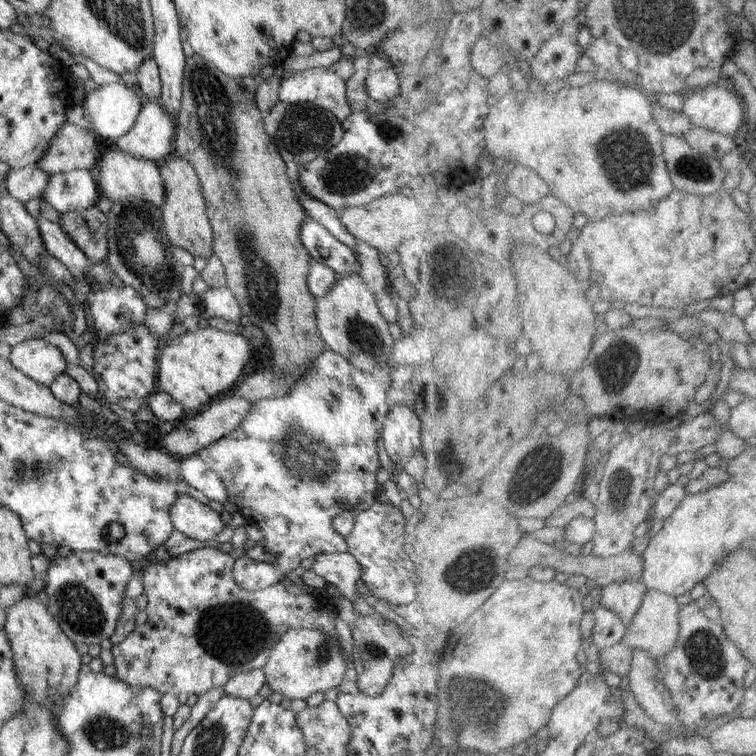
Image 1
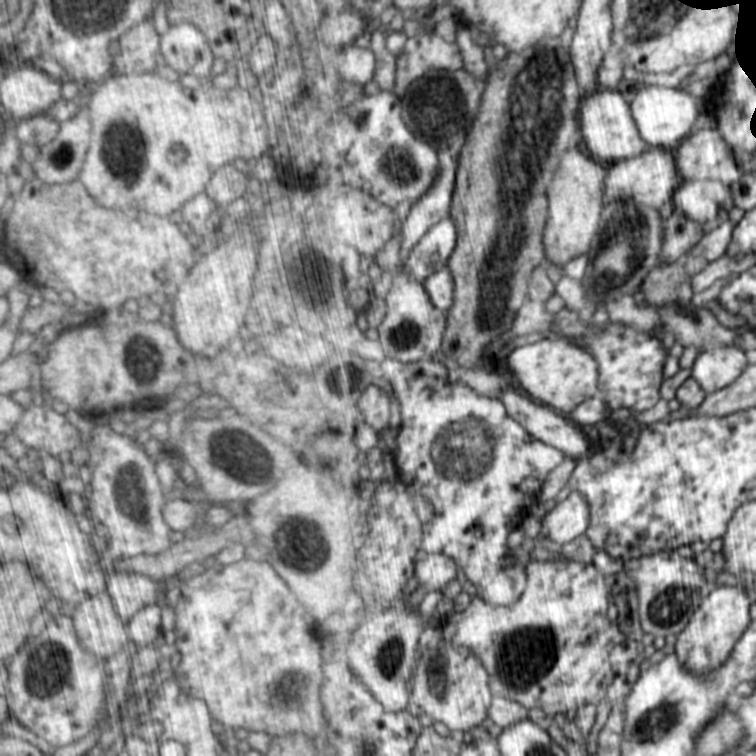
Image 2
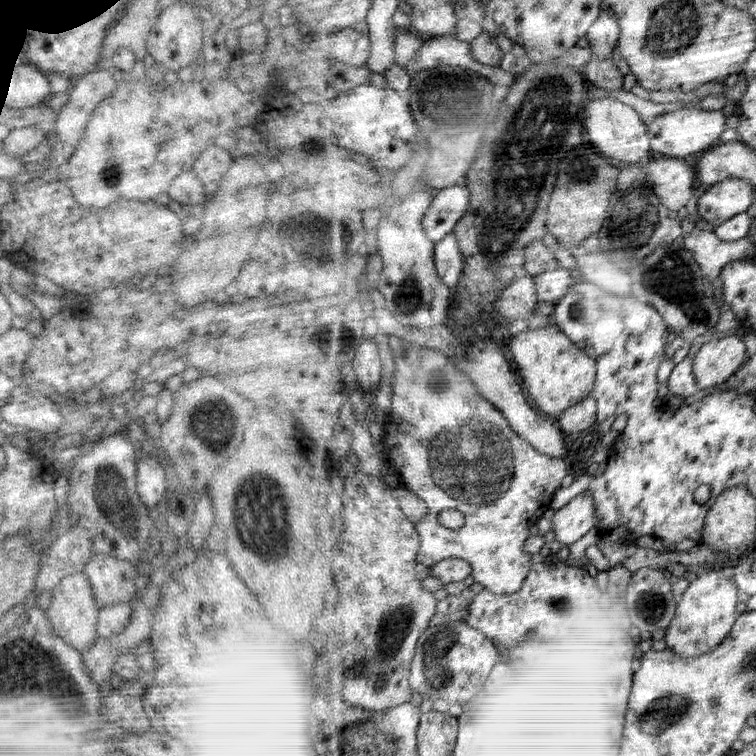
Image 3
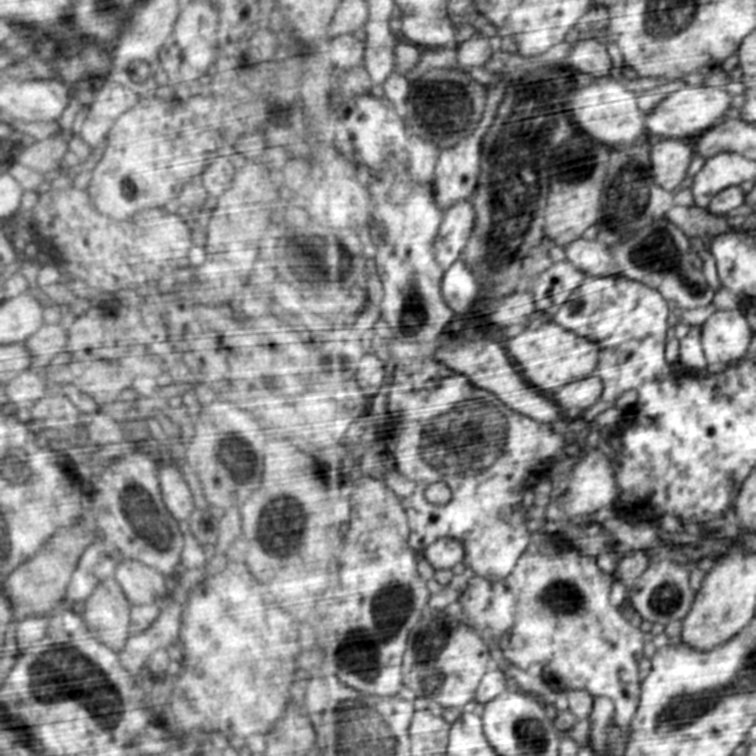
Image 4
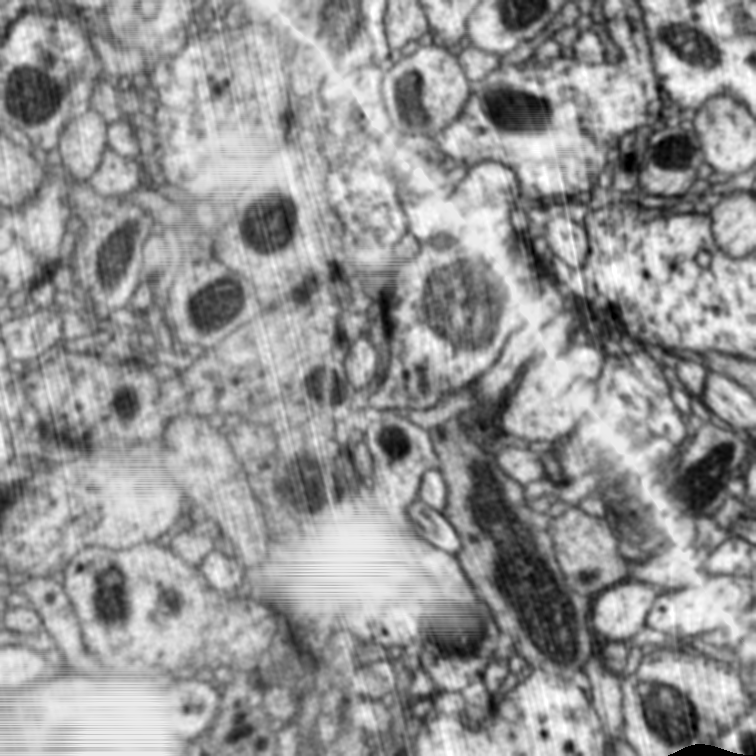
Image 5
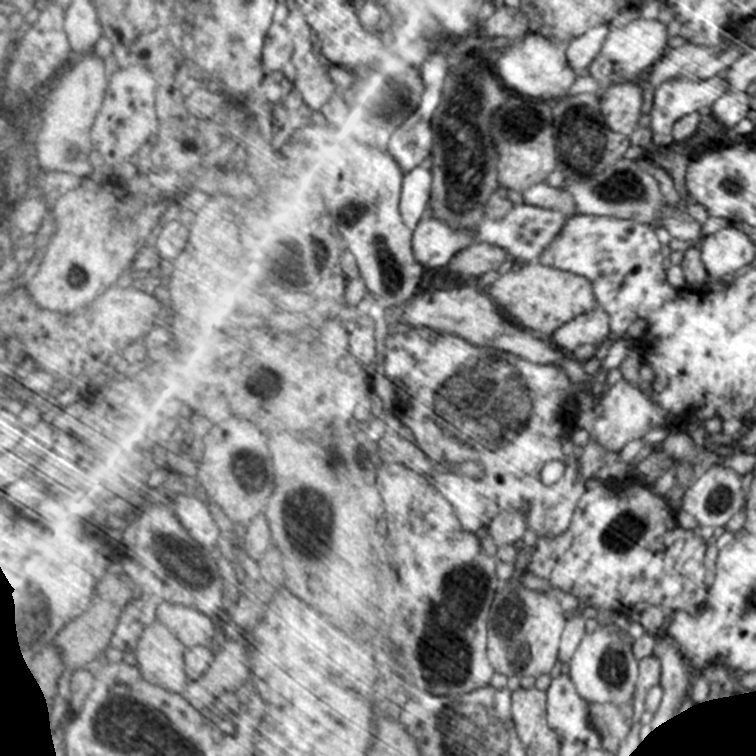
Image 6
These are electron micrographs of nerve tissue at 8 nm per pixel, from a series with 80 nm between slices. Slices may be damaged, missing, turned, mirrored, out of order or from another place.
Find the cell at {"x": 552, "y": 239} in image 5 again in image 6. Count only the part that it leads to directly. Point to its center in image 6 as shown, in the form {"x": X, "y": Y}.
{"x": 626, "y": 415}

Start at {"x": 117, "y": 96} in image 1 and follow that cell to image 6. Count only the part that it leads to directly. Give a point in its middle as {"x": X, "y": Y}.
{"x": 633, "y": 49}

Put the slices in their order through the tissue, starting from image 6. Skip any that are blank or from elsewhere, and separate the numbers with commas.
6, 4, 3, 5, 2, 1

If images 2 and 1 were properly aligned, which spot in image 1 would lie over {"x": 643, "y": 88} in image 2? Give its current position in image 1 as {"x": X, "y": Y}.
{"x": 125, "y": 88}

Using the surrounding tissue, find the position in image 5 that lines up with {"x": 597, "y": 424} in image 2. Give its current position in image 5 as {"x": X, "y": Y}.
{"x": 592, "y": 340}

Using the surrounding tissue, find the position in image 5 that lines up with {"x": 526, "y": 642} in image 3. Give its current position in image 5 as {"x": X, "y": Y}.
{"x": 513, "y": 109}

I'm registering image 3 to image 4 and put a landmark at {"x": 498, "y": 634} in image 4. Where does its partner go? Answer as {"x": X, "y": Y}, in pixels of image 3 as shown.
{"x": 508, "y": 631}

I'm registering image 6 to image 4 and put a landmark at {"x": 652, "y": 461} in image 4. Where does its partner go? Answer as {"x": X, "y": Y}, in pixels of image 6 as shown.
{"x": 679, "y": 380}

